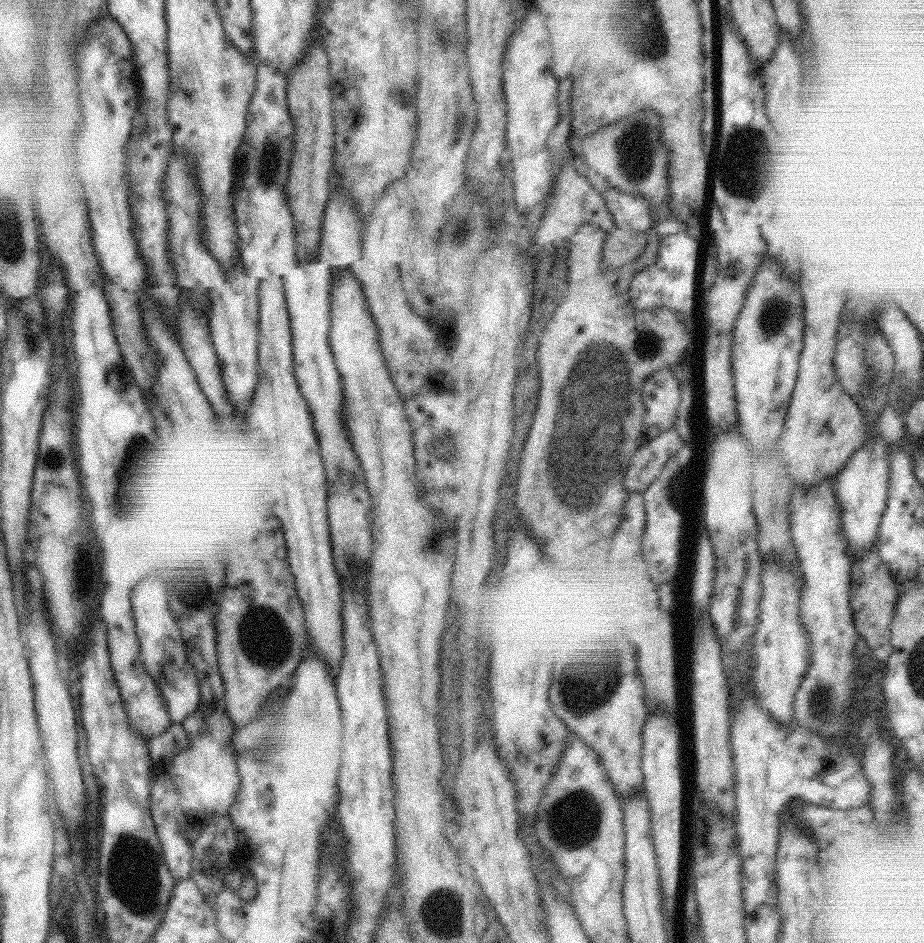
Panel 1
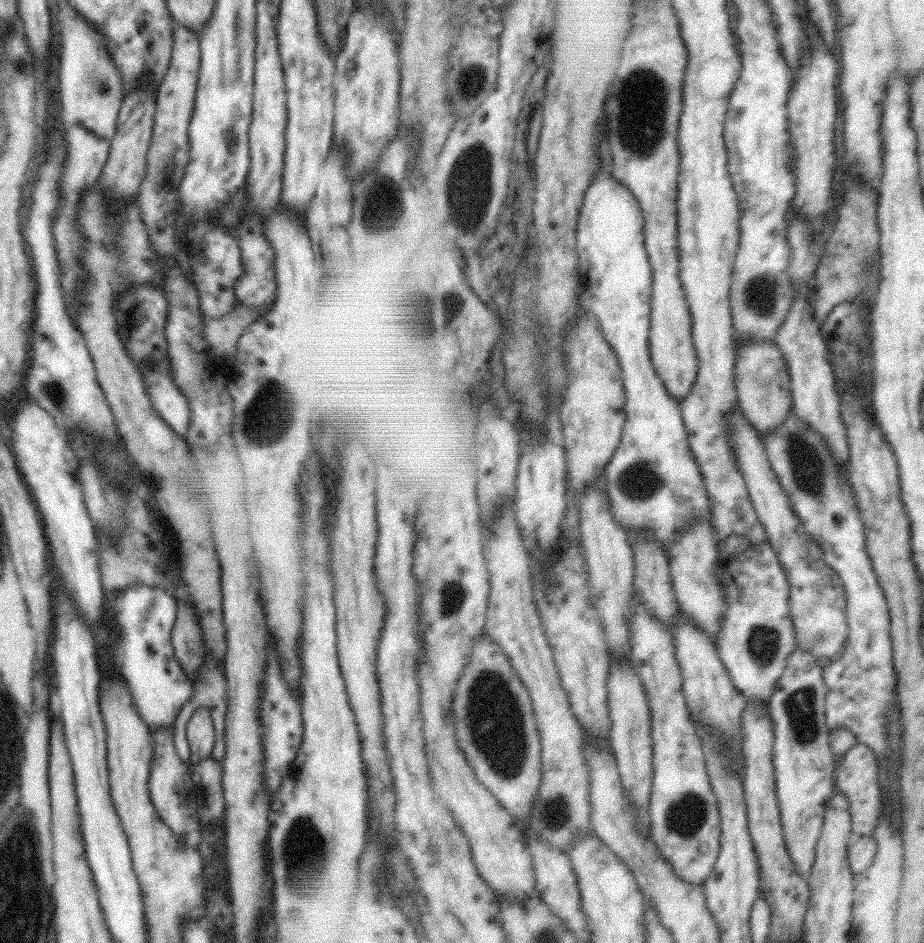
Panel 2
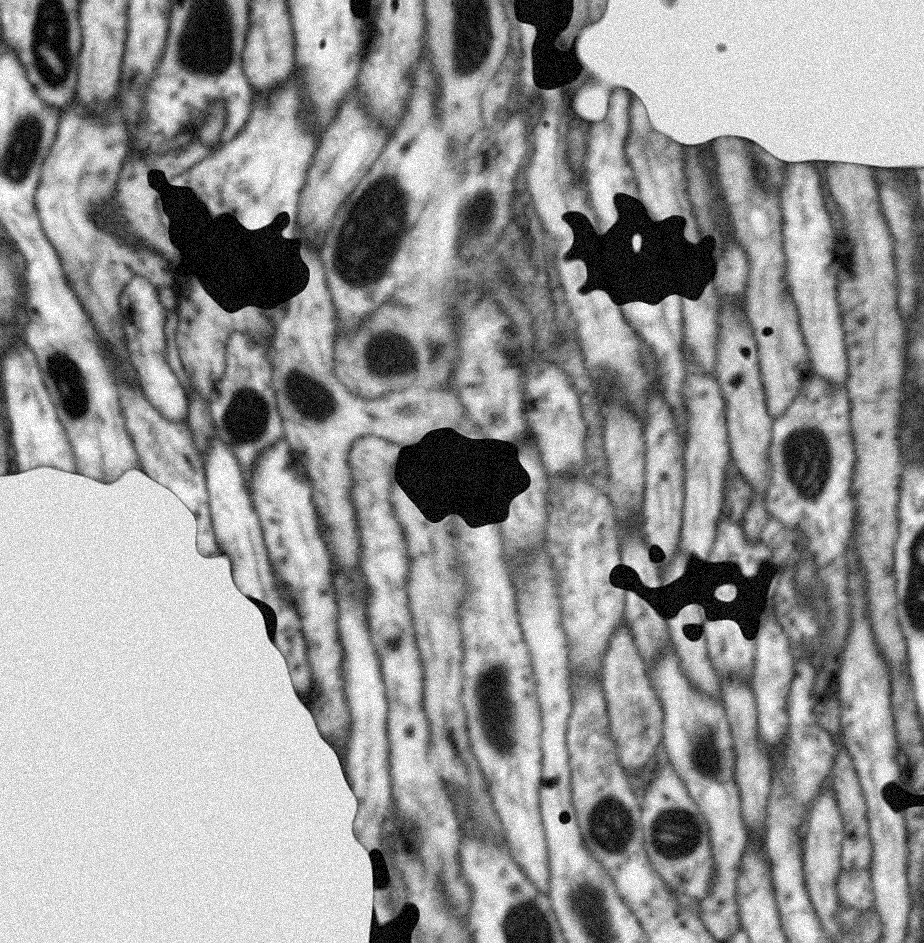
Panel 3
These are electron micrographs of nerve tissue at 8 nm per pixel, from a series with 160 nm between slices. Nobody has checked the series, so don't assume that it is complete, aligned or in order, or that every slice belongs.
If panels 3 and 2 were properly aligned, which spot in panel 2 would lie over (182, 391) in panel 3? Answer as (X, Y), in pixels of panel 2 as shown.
(189, 394)

